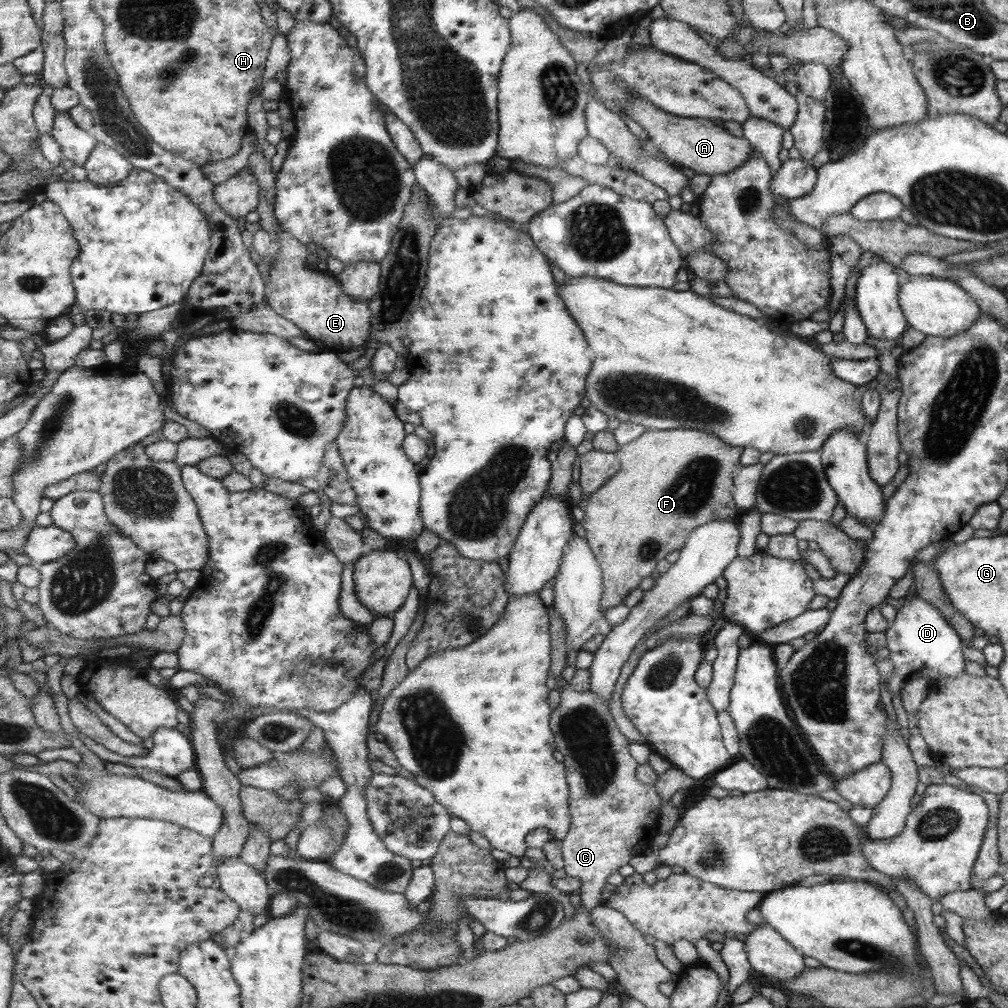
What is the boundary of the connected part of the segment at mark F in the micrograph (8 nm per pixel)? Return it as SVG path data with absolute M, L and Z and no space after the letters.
M649 429L644 431L637 439L628 444L623 444L623 446L619 446L617 454L620 464L619 472L603 488L600 488L597 492L589 495L585 502L585 522L583 523L586 538L604 572L604 595L602 598L602 611L604 613L611 607L616 607L623 603L627 593L631 589L637 587L637 584L642 578L649 576L657 562L663 559L665 554L669 554L669 552L673 552L673 550L681 549L682 546L686 544L686 538L695 528L701 527L708 522L738 520L740 517L740 515L737 514L737 511L735 511L735 504L733 503L733 498L730 492L733 486L732 478L734 477L735 471L739 467L739 461L741 460L742 448L731 447L723 443L717 436L709 434L709 432L703 432L703 430Z

